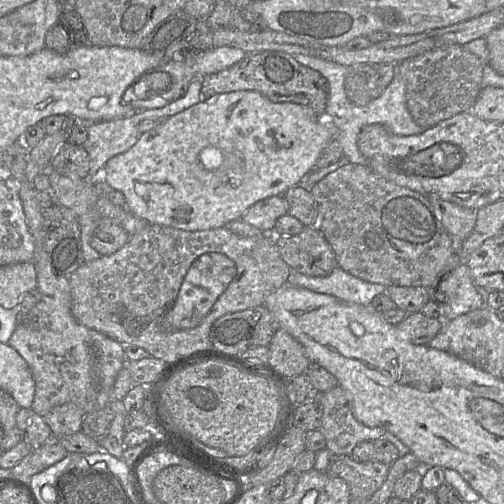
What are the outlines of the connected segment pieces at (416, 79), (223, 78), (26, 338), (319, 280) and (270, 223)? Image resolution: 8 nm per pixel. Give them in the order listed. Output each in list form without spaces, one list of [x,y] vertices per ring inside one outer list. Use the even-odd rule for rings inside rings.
[[[452,44],[406,59],[395,65],[406,85],[406,103],[413,120],[429,129],[472,108],[482,89],[485,63],[463,45]]]
[[[277,51],[248,53],[241,61],[218,73],[203,78],[201,99],[235,92],[256,91],[275,103],[296,103],[324,115],[329,95],[327,79],[319,72],[307,68],[290,54]]]
[[[39,262],[34,265],[41,299],[32,309],[21,310],[20,321],[8,341],[8,345],[27,362],[35,381],[34,401],[30,408],[40,416],[46,415],[55,406],[68,402],[75,403],[85,413],[100,409],[110,402],[110,390],[126,364],[124,345],[80,324],[74,318],[69,276],[55,275],[47,264],[42,265]]]
[[[339,266],[323,277],[308,276],[291,269],[287,285],[328,294],[343,302],[362,306],[370,306],[373,298],[386,290],[386,286],[364,281]]]
[[[276,195],[260,200],[248,208],[241,219],[264,233],[274,233],[276,221],[288,213],[284,196]]]

